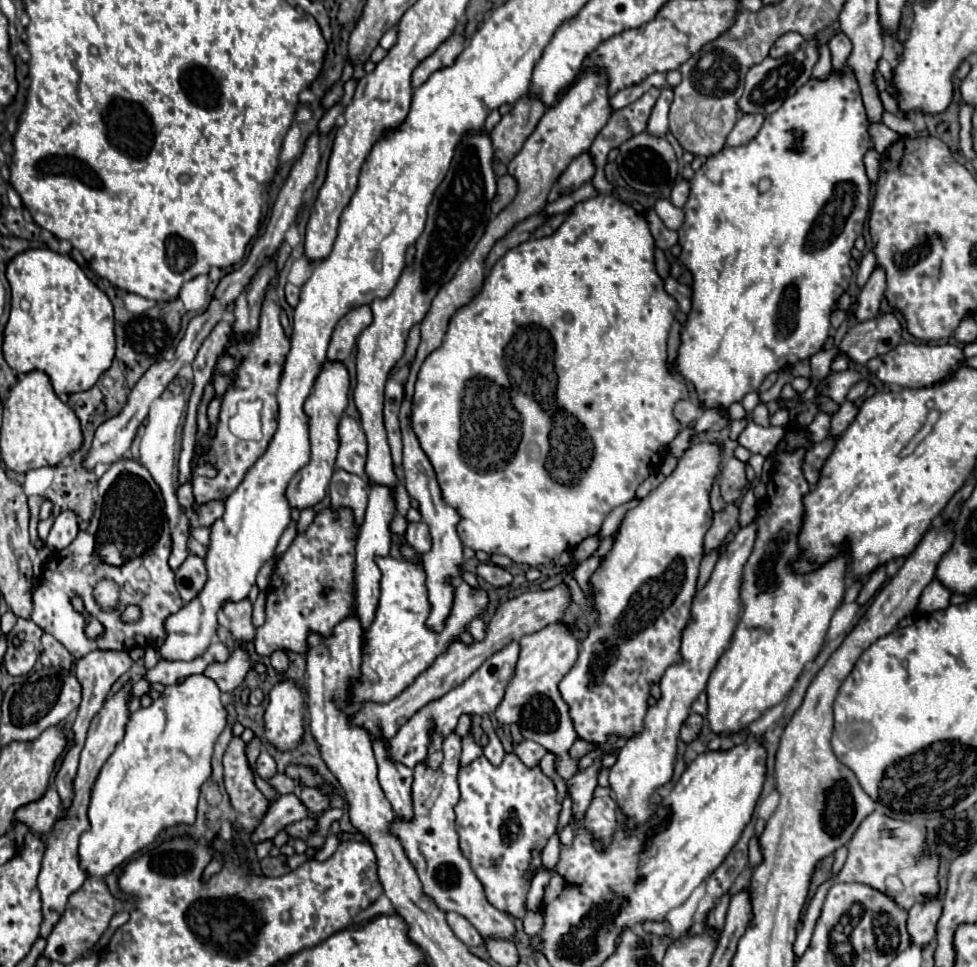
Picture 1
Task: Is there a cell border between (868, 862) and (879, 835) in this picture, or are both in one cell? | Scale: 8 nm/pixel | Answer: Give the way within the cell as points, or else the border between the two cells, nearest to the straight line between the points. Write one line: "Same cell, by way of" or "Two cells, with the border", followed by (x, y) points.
Same cell, by way of (872, 847)

